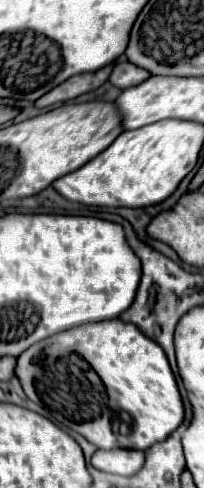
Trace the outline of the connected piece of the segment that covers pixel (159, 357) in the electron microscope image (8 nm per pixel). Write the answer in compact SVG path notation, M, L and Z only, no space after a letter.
M120 318L82 324L26 348L22 356L18 356L16 376L32 402L38 404L38 366L52 366L58 358L72 352L80 354L96 370L96 374L100 374L104 386L108 386L106 392L110 396L110 402L116 404L114 410L118 416L112 416L112 422L90 424L78 424L78 416L74 416L74 410L68 404L68 426L74 432L82 434L96 448L146 450L152 444L166 440L180 426L184 418L184 406L164 350L154 340L144 336L134 324L122 322Z

